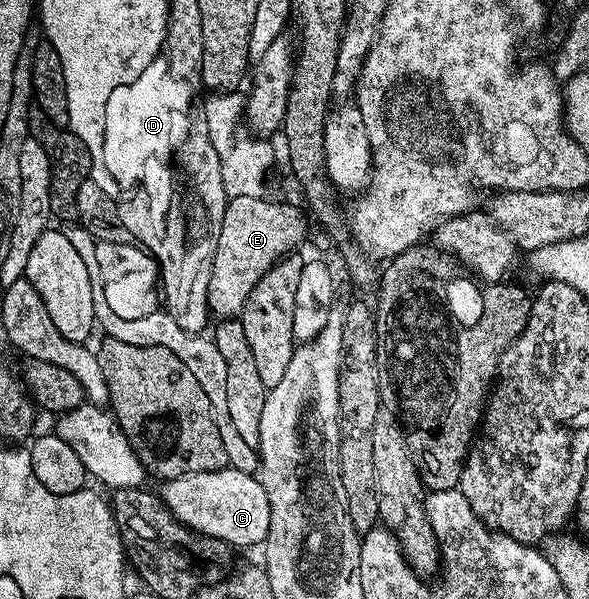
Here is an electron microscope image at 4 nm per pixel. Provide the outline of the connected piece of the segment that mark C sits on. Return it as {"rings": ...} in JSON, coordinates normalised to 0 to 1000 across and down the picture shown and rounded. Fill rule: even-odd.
{"rings":[[[392,778],[360,788],[319,790],[309,796],[284,800],[273,811],[272,830],[289,858],[304,873],[343,893],[377,900],[392,913],[431,912],[450,907],[455,895],[455,821],[448,821],[443,803],[431,791],[416,791]]]}

